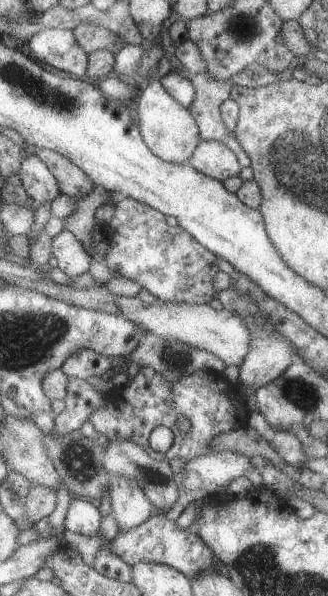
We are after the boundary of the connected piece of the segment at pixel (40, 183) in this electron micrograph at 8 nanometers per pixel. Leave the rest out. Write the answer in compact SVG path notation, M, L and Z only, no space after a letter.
M27 152L20 174L28 195L37 204L52 203L63 194L57 175L41 157Z

